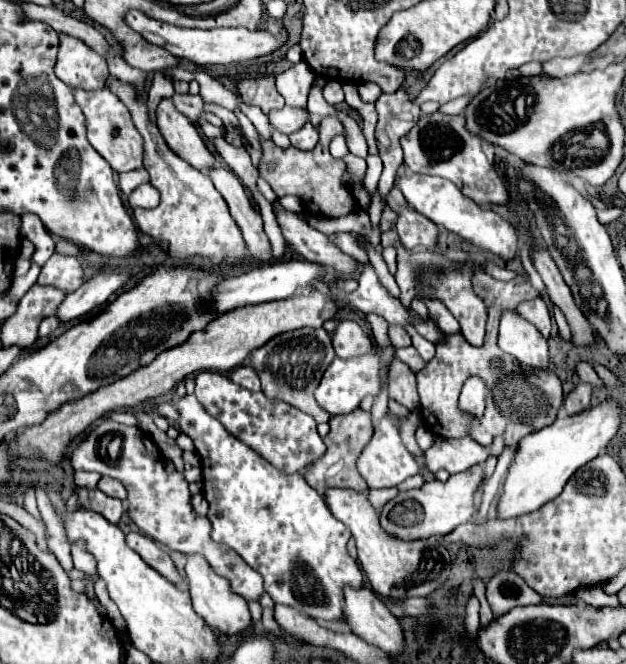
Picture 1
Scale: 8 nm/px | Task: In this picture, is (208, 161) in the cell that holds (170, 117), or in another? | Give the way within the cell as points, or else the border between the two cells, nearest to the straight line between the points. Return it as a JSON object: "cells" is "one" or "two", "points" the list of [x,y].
{"cells":"one","points":[[190,137]]}

